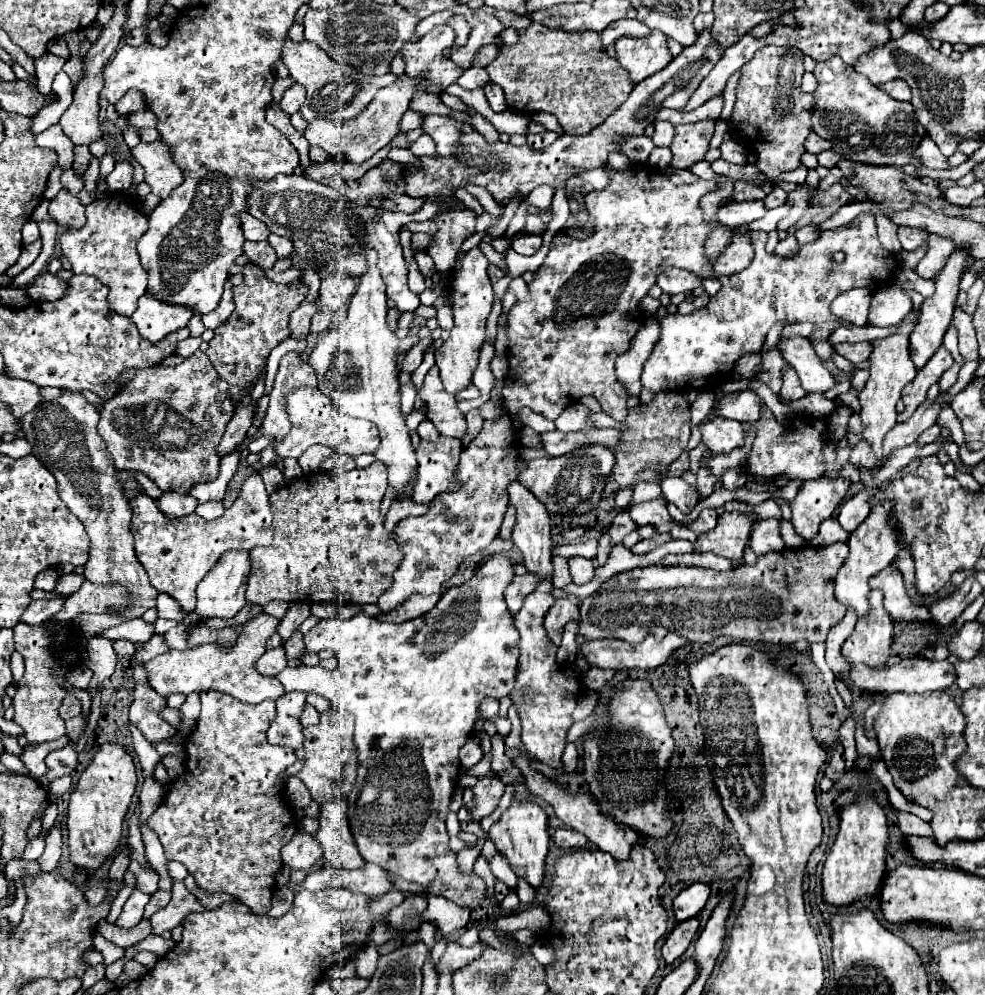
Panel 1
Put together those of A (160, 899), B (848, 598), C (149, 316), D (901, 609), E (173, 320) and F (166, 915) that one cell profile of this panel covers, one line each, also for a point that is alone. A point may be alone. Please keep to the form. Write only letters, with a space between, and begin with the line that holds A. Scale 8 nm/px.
A
B
C E
D
F

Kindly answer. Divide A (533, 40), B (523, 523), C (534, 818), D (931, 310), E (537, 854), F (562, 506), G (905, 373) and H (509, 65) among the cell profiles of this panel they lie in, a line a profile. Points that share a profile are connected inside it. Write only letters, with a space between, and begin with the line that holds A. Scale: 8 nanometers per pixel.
A H
B
C E
D
F
G

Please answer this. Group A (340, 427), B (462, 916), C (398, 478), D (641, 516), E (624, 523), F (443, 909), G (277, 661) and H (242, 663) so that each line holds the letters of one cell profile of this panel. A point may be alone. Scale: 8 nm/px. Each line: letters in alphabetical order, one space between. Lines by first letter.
A
B F
C
D
E
G
H

